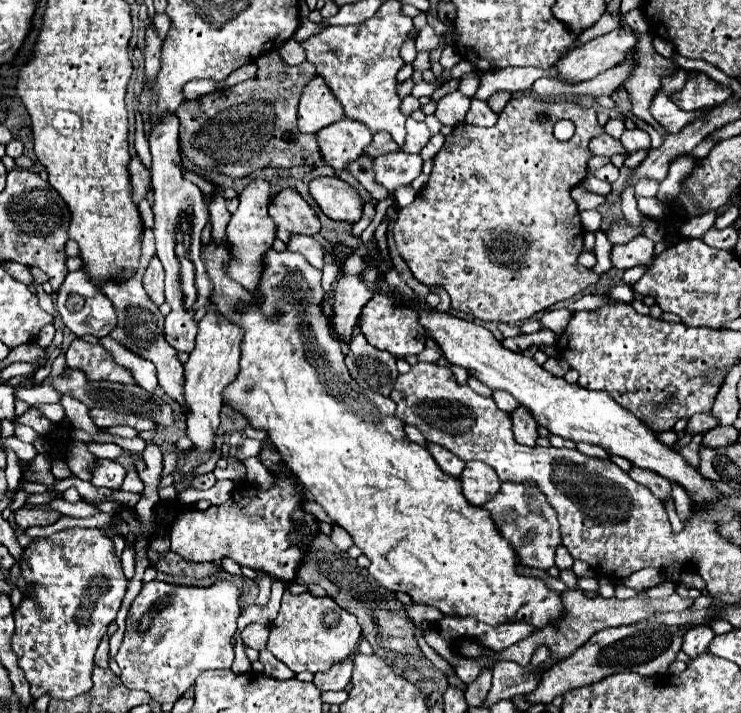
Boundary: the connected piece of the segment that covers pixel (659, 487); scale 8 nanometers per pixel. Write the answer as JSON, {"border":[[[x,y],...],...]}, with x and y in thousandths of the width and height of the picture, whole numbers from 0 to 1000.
{"border":[[[852,654],[852,670],[860,673],[862,679],[873,682],[876,687],[881,687],[881,693],[887,693],[892,701],[906,696],[906,679],[903,673],[897,673],[892,665],[887,665],[884,659],[873,659],[873,656],[862,656],[862,654]]]}

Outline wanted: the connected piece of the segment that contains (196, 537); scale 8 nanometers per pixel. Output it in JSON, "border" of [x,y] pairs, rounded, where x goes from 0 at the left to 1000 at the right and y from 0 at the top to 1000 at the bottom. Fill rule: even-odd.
{"border":[[[371,665],[371,682],[366,687],[350,687],[341,679],[323,679],[314,687],[312,701],[298,710],[285,710],[279,715],[255,715],[247,724],[236,727],[236,738],[231,741],[231,771],[250,785],[258,788],[296,788],[301,780],[314,783],[325,794],[336,794],[341,799],[355,799],[377,813],[393,816],[401,799],[401,788],[406,788],[406,777],[412,777],[412,766],[417,766],[417,755],[428,749],[428,729],[422,721],[414,721],[406,712],[406,696],[398,690],[393,673]]]}

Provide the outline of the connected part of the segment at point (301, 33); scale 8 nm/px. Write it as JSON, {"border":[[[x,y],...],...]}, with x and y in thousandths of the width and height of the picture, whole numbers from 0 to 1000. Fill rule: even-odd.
{"border":[[[409,25],[406,28],[406,34],[404,34],[404,39],[401,39],[401,45],[398,45],[398,50],[395,53],[401,53],[401,56],[412,56],[417,48],[422,48],[422,45],[428,45],[428,39],[436,39],[439,34],[433,31],[433,34],[422,34],[420,28],[414,28],[414,25]]]}

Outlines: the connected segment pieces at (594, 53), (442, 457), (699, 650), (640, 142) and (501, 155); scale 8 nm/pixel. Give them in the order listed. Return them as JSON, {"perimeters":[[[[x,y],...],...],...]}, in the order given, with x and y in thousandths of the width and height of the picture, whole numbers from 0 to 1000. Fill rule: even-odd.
{"perimeters":[[[[833,39],[816,50],[773,67],[760,81],[754,81],[746,95],[762,115],[798,112],[806,104],[838,90],[857,62],[860,53],[852,45],[841,45],[838,39]]],[[[579,623],[579,634],[582,634],[582,640],[587,642],[587,648],[592,651],[592,656],[595,656],[601,665],[619,670],[619,665],[625,662],[628,648],[622,648],[614,637],[606,637],[606,631],[601,631],[601,628],[595,628],[595,626]]],[[[935,878],[935,884],[930,884],[930,889],[922,892],[919,912],[930,923],[941,923],[943,917],[951,917],[957,912],[957,903],[962,895],[965,895],[965,889],[957,878]]],[[[843,182],[838,191],[838,202],[843,205],[846,216],[854,216],[860,210],[876,210],[879,208],[879,194],[868,182]]],[[[717,135],[687,140],[673,160],[673,171],[663,180],[614,177],[584,224],[579,255],[565,266],[557,286],[538,295],[530,317],[536,353],[563,393],[576,401],[595,398],[606,410],[614,435],[646,449],[695,454],[733,438],[749,424],[773,418],[806,396],[808,387],[779,367],[779,359],[787,353],[789,323],[768,269],[792,247],[792,224],[798,222],[792,208],[795,196],[814,185],[800,151],[784,151],[773,143],[738,143]],[[727,160],[738,160],[741,171],[727,174]],[[757,165],[771,168],[779,180],[776,191],[765,199],[754,199],[746,191],[746,174]],[[668,339],[690,351],[692,367],[684,370],[668,362]]]]}

